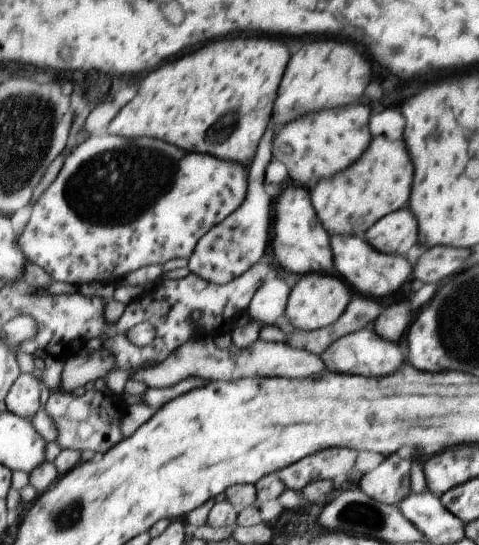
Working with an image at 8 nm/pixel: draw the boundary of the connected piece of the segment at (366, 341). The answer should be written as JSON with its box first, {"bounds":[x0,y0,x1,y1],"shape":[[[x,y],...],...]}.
{"bounds":[319,328,403,377],"shape":[[[366,328],[358,329],[357,331],[348,333],[333,343],[330,343],[319,355],[323,365],[329,371],[339,371],[339,373],[349,373],[349,375],[371,375],[371,377],[381,377],[381,375],[389,375],[393,373],[403,357],[397,349],[395,343],[389,343],[381,337],[377,337],[373,330]]]}

